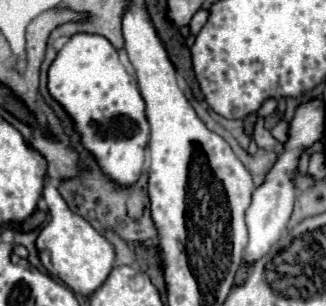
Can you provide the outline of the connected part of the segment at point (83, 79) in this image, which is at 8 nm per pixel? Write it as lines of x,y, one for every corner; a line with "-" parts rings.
74,34
68,44
58,52
54,62
48,70
48,92
58,100
58,104
66,110
70,116
74,130
80,134
82,146
90,152
90,156
98,162
104,176
114,184
128,188
138,182
144,166
144,150
150,138
150,124
146,118
146,102
138,90
138,84
134,76
126,72
126,68
120,64
116,48
98,34

